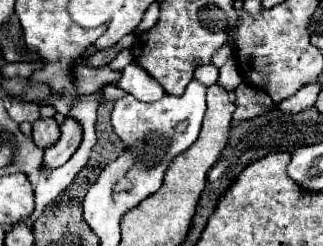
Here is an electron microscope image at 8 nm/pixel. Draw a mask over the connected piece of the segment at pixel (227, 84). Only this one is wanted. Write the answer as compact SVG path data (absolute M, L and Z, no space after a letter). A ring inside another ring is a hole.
M229 58L221 68L219 68L221 76L219 76L219 86L225 88L227 92L233 92L241 82L243 82L243 74L235 62L235 58Z

